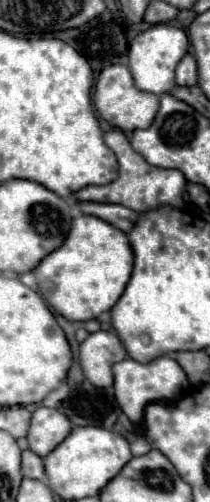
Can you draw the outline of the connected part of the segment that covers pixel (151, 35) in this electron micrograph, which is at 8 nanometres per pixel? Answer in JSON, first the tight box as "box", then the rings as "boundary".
{"box":[130,24,190,94],"boundary":[[[156,24],[150,26],[148,30],[140,32],[134,42],[130,44],[130,72],[134,76],[136,88],[150,92],[150,94],[166,94],[172,92],[172,88],[176,86],[174,80],[174,70],[180,62],[180,58],[184,58],[184,54],[188,54],[190,42],[186,38],[186,32],[180,28],[174,28],[170,24]]]}

